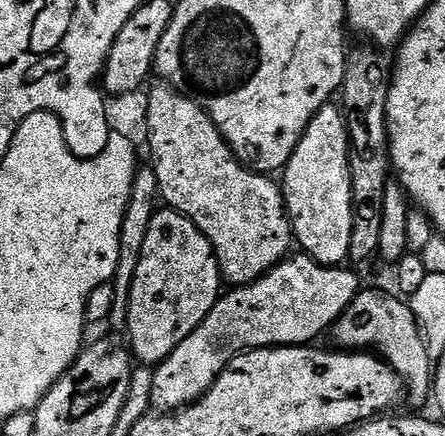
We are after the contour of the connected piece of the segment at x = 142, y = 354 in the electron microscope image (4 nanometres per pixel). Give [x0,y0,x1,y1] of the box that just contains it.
[125,208,223,368]

